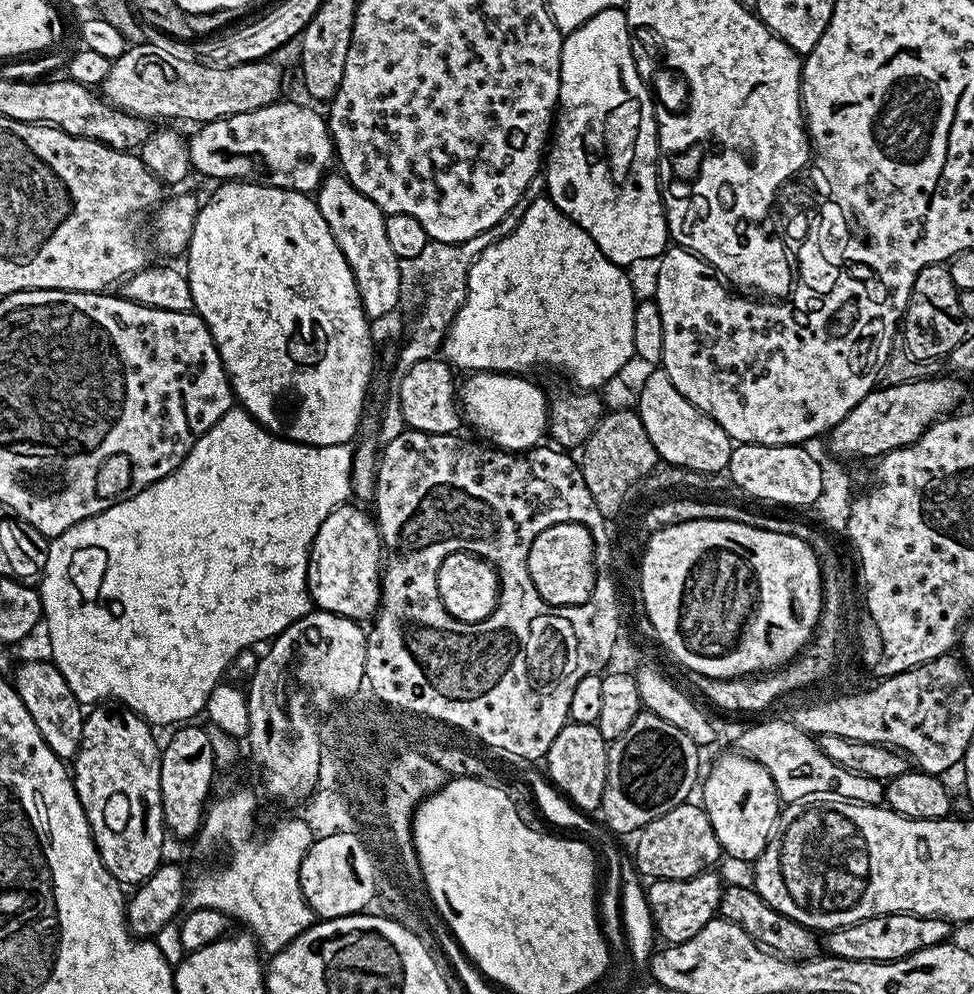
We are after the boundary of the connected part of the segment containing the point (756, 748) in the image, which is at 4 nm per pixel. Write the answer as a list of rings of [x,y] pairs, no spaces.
[[[791,719],[764,720],[761,724],[750,725],[737,738],[735,751],[741,756],[749,756],[770,774],[781,801],[810,800],[831,794],[837,800],[853,800],[856,804],[885,803],[885,785],[881,781],[838,766],[834,758],[820,749],[817,737],[809,736]]]

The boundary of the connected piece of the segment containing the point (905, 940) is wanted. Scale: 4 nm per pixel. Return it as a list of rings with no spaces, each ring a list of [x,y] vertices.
[[[910,912],[875,916],[827,933],[826,952],[830,956],[855,960],[901,960],[923,948],[945,943],[949,939],[948,928],[949,921],[939,916],[914,916]]]

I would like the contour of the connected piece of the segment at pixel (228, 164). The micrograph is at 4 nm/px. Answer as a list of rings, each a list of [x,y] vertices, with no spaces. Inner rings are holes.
[[[281,98],[275,104],[267,104],[258,110],[250,110],[246,114],[234,114],[233,116],[224,116],[221,120],[210,120],[199,125],[200,128],[188,140],[188,153],[190,154],[190,162],[193,169],[198,173],[201,172],[204,176],[209,176],[215,182],[227,182],[229,180],[247,180],[249,182],[259,182],[268,184],[272,188],[293,188],[295,192],[305,194],[315,193],[316,189],[324,180],[324,177],[329,175],[331,164],[334,164],[334,149],[332,147],[332,135],[328,133],[328,122],[323,115],[320,116],[312,108],[307,108],[304,104],[295,104],[292,100]]]

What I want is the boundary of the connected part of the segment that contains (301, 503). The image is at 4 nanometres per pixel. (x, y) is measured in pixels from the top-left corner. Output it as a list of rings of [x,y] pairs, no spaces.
[[[234,406],[218,423],[210,426],[210,430],[206,430],[206,434],[202,434],[196,439],[196,444],[190,450],[190,454],[169,476],[162,478],[158,482],[154,482],[148,488],[143,488],[137,496],[129,496],[127,500],[122,500],[119,504],[111,504],[105,512],[99,512],[96,516],[86,518],[82,522],[70,526],[70,530],[66,530],[61,536],[55,537],[49,543],[47,553],[43,557],[42,575],[38,580],[40,601],[44,607],[42,620],[45,625],[48,623],[48,644],[52,647],[52,656],[50,655],[51,663],[56,665],[56,668],[62,674],[62,678],[66,678],[66,686],[70,686],[70,690],[78,703],[82,706],[92,706],[97,702],[107,701],[104,700],[107,696],[113,696],[114,699],[121,700],[121,702],[116,702],[123,705],[127,711],[136,712],[143,720],[147,720],[153,726],[159,726],[159,724],[180,726],[185,722],[195,721],[192,719],[205,711],[211,692],[217,684],[221,683],[223,676],[220,675],[223,672],[227,673],[229,671],[230,665],[238,653],[255,649],[257,647],[255,644],[261,643],[260,645],[263,645],[265,642],[271,641],[279,632],[284,632],[291,624],[298,622],[298,618],[302,618],[309,612],[308,554],[312,550],[312,539],[318,534],[322,522],[326,522],[326,518],[335,508],[339,508],[341,504],[349,503],[350,497],[352,496],[352,453],[353,449],[348,444],[299,444],[293,440],[285,440],[275,436],[273,432],[265,430],[245,408]]]

